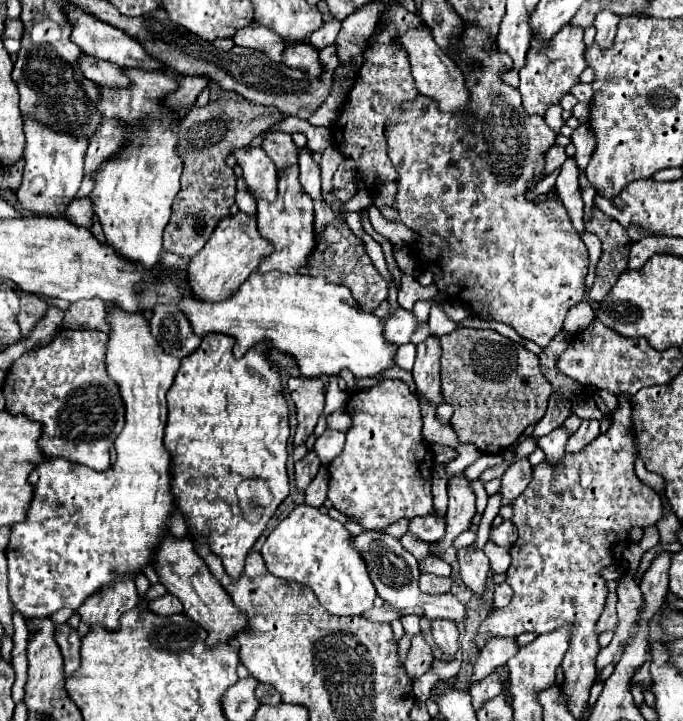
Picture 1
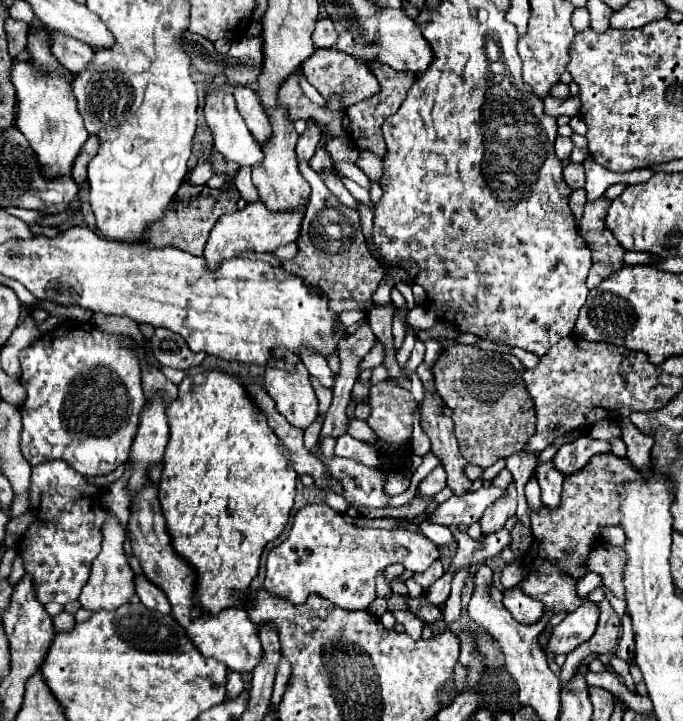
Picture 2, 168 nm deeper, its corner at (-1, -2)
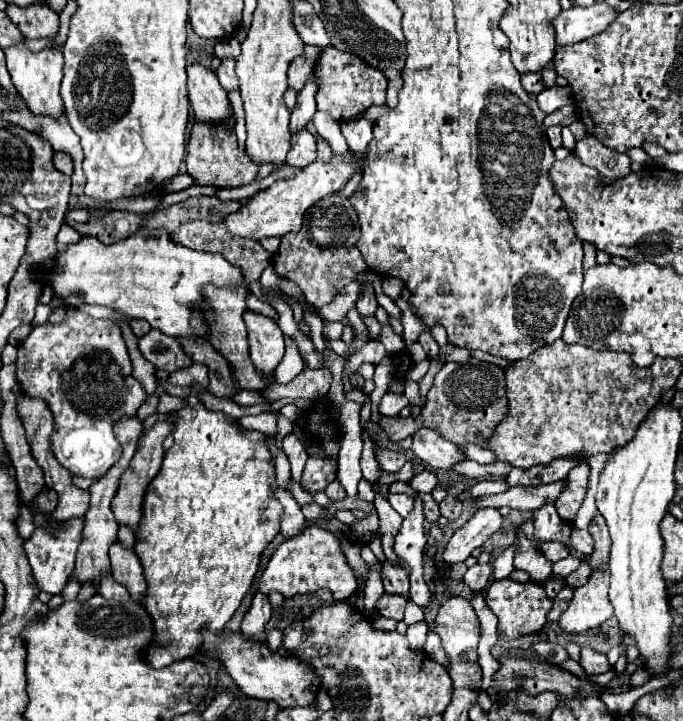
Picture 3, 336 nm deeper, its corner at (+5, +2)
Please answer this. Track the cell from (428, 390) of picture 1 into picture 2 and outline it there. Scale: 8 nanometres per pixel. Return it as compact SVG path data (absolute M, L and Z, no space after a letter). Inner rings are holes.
M424 392L424 400L418 408L420 412L420 426L432 440L430 452L444 464L444 470L448 474L448 488L454 492L454 496L466 496L470 494L472 480L464 474L464 466L468 464L466 458L458 452L458 444L454 438L454 422L452 418L444 416L446 404L442 402L442 396L438 392Z

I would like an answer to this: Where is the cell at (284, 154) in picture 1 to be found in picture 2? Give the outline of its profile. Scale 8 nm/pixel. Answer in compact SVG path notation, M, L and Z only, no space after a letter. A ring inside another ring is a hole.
M244 86L234 88L234 98L238 104L238 112L242 114L248 130L252 132L252 136L256 138L258 144L266 144L266 140L270 140L270 120L266 118L262 104L258 102L258 96Z

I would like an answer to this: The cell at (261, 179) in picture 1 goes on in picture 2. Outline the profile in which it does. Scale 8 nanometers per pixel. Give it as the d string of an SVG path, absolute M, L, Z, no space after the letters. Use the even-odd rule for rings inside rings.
M210 92L206 94L206 106L204 106L206 122L214 136L214 148L220 152L226 162L236 162L238 166L260 166L264 154L262 146L254 142L254 136L250 136L250 130L246 130L246 122L242 122L242 116L238 114L238 108L234 106L234 96L228 92Z

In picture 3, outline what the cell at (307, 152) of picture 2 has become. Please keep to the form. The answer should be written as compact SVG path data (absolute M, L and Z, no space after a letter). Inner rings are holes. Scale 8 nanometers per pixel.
M312 76L308 80L308 84L304 84L304 88L298 92L298 100L296 100L296 106L294 106L292 116L290 116L290 130L300 130L314 116L314 112L316 112L316 100L314 100L316 90L318 90L318 84L314 82L314 76Z

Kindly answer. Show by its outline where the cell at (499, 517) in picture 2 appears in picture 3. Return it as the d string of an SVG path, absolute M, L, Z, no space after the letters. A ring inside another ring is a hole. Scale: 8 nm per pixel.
M484 508L478 510L454 536L444 548L444 562L446 564L458 564L464 562L472 550L480 548L496 530L500 530L504 522L504 516L496 508Z

